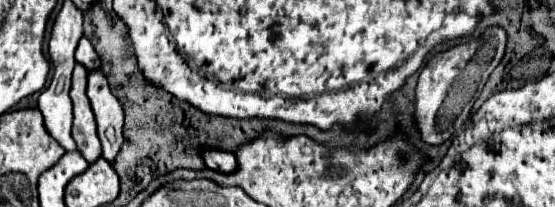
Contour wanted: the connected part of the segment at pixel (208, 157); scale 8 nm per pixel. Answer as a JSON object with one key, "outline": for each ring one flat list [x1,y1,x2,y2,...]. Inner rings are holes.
{"outline":[[202,148,200,156,204,160,204,164,212,170,234,170,234,154,232,152,224,152,224,150,216,150,216,148]]}

